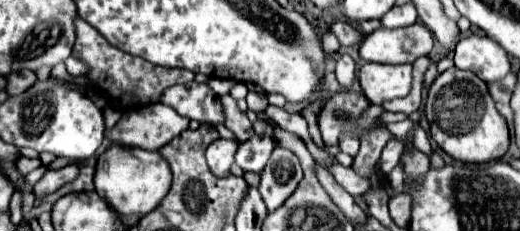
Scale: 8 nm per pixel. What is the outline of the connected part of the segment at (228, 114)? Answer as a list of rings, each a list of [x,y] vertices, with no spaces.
[[[221,95],[221,103],[225,107],[225,127],[239,139],[239,141],[247,141],[247,137],[253,135],[253,127],[251,121],[247,119],[247,115],[243,115],[237,107],[237,101],[231,95]]]

